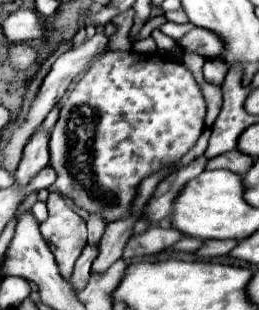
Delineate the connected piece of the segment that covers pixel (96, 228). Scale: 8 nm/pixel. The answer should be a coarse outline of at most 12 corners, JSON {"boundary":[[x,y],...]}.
{"boundary":[[94,214],[88,218],[88,244],[98,246],[104,220]]}

